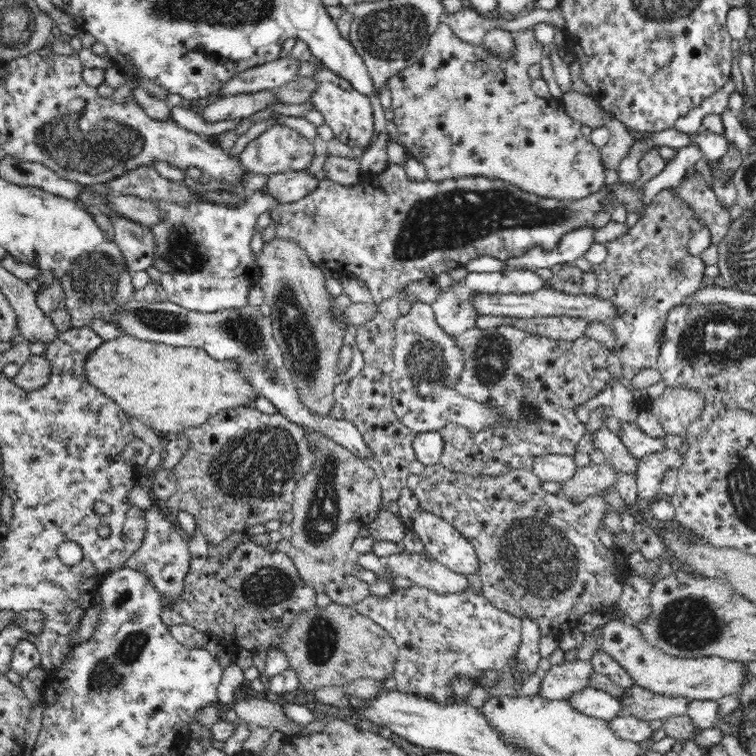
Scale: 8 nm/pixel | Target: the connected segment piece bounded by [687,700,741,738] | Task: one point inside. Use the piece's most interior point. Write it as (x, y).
(704, 714)

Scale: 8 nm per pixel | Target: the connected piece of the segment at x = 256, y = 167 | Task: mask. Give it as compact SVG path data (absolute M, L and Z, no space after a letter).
M275 124L250 141L238 155L238 159L248 174L254 173L270 178L279 173L308 169L315 155L314 147L310 143L311 141L298 131L284 124Z

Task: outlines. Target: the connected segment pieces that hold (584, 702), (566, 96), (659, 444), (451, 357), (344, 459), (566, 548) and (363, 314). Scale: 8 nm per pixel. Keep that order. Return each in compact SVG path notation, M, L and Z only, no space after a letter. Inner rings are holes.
M591 687L572 694L567 700L572 704L572 709L579 710L582 714L598 718L601 721L608 722L612 718L620 718L625 712L622 703L617 698Z
M572 90L562 94L561 102L564 104L566 113L582 125L590 126L593 129L604 126L602 109L598 107L593 96L586 96Z
M621 422L618 436L630 454L638 459L671 447L669 437L654 438L648 436L638 427L637 423Z
M414 301L409 310L396 320L395 332L392 344L394 368L390 376L391 403L394 414L404 426L415 433L440 431L450 422L472 432L498 426L500 413L496 409L454 390L465 365L462 349L453 337L438 326L431 305Z
M305 426L301 428L304 435L312 441L311 450L316 458L314 458L314 467L297 482L293 492L293 504L290 508L293 513L291 544L292 548L296 549L296 552L291 554L293 563L300 578L307 582L316 593L324 592L331 598L331 602L336 604L354 605L370 595L370 586L367 582L345 571L346 564L348 564L346 556L352 548L353 540L359 536L360 529L377 517L380 506L383 505L380 481L376 478L376 473L366 465L366 461L356 454L311 428L305 428Z
M442 463L426 467L424 472L420 474L420 481L413 491L418 497L419 510L430 512L443 518L456 528L464 538L470 541L470 544L474 547L475 553L477 554L477 559L479 560L477 574L481 577L483 582L483 595L491 602L491 605L517 618L523 619L525 623L527 623L530 618L533 618L538 625L542 637L548 636L548 634L560 637L565 631L576 627L576 624L580 622L580 618L582 618L584 614L588 614L588 612L592 614L595 612L598 612L598 614L608 614L610 608L612 608L612 606L614 608L615 604L619 601L623 591L624 580L626 576L630 576L630 570L626 568L628 555L625 555L619 548L615 547L613 551L610 551L610 549L602 545L602 542L598 539L598 526L603 520L605 516L604 513L608 507L608 504L604 501L604 497L601 497L601 494L590 495L578 505L574 505L574 503L564 499L558 494L546 493L546 491L542 489L540 477L537 477L533 470L528 470L526 467L524 469L506 471L505 474L492 477L490 475L466 475L459 471L450 471L447 470Z
M277 236L269 243L264 244L260 256L256 258L256 265L259 268L258 285L264 293L264 304L268 316L272 319L272 327L274 338L284 357L284 366L288 367L292 373L292 381L295 382L296 390L300 401L312 411L322 417L332 417L330 409L335 402L333 390L337 381L338 355L341 346L344 345L345 329L348 326L358 327L366 324L376 317L377 307L376 302L372 304L362 304L362 302L352 302L339 321L334 315L334 310L331 308L331 298L333 296L326 291L326 278L324 269L314 265L306 251L293 241L288 241L288 238L278 238Z

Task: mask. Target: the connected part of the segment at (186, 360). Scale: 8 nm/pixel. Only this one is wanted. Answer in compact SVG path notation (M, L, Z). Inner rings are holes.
M124 334L104 341L88 355L85 379L116 402L129 416L138 418L142 424L153 428L163 437L199 427L221 410L255 406L261 398L247 378L243 377L235 360L216 360L204 349L170 346Z

